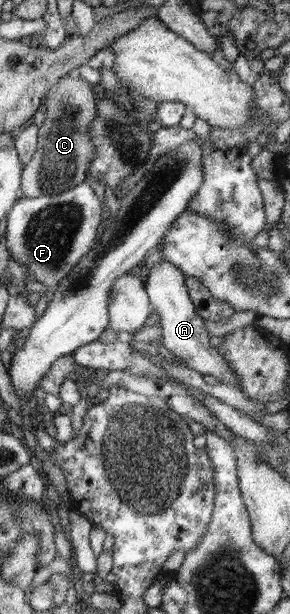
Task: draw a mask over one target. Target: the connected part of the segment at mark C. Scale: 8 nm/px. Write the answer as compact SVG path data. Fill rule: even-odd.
M78 71L65 74L48 97L48 111L38 131L37 151L23 168L22 192L24 198L57 195L74 189L86 180L86 168L91 164L95 146L89 135L89 126L96 116L96 92L80 77Z

